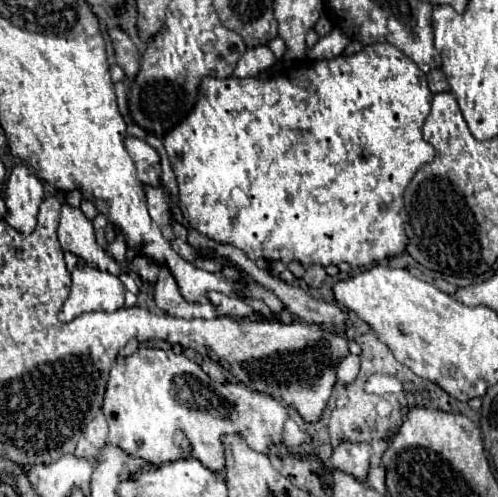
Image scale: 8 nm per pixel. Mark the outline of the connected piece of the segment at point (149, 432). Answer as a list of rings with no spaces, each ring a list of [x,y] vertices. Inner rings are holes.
[[[142,347],[130,357],[116,357],[106,383],[102,411],[110,425],[108,443],[118,445],[128,455],[144,457],[152,463],[194,457],[212,471],[224,469],[222,435],[242,433],[252,449],[268,453],[270,443],[282,441],[282,427],[288,419],[284,403],[274,397],[242,383],[220,385],[184,355],[150,347]],[[176,431],[184,431],[190,439],[192,449],[188,453],[174,445]]]

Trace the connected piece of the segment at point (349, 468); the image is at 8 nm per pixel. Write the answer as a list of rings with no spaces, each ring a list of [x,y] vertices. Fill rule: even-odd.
[[[342,441],[334,447],[330,463],[334,469],[342,469],[344,473],[350,473],[362,481],[370,469],[370,445]]]

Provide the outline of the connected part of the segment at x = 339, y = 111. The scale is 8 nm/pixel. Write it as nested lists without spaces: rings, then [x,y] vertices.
[[[390,43],[368,45],[360,53],[354,53],[350,57],[340,55],[334,59],[302,63],[292,67],[288,75],[280,75],[270,81],[262,81],[256,77],[248,77],[248,79],[204,77],[198,87],[198,101],[194,109],[164,137],[164,147],[168,151],[172,167],[176,163],[180,211],[192,229],[210,237],[212,241],[242,249],[252,261],[260,257],[268,261],[280,259],[284,263],[300,261],[304,267],[310,267],[314,263],[328,267],[346,261],[352,267],[370,267],[374,263],[384,261],[386,257],[398,255],[408,245],[408,237],[404,233],[404,215],[402,215],[404,189],[408,187],[414,173],[422,165],[426,165],[426,161],[434,159],[434,147],[422,137],[422,125],[430,113],[432,97],[434,95],[428,89],[426,75],[416,67],[416,63],[410,57],[406,57],[400,49],[396,49]]]

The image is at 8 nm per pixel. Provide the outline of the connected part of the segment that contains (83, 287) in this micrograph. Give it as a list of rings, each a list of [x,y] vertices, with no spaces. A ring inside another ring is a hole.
[[[84,265],[72,271],[72,289],[64,301],[58,319],[72,321],[88,311],[116,311],[124,307],[122,281],[106,271]]]

